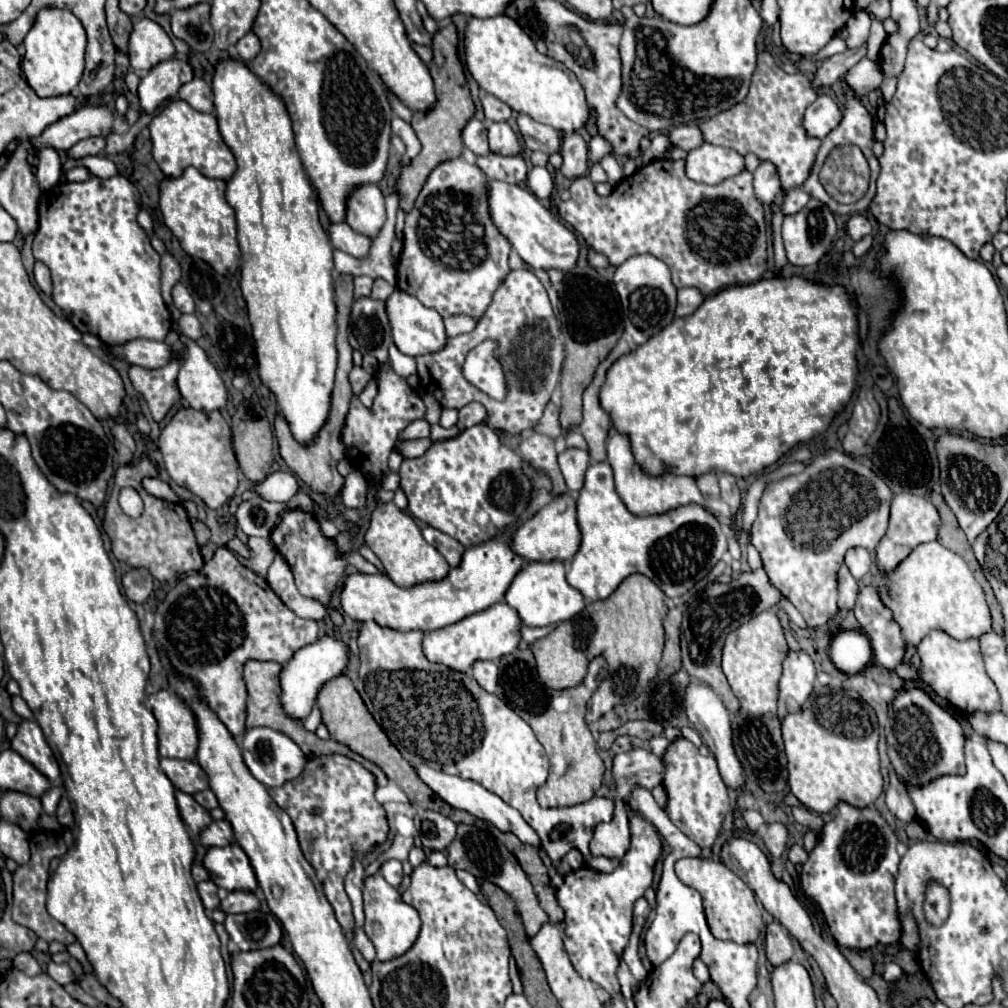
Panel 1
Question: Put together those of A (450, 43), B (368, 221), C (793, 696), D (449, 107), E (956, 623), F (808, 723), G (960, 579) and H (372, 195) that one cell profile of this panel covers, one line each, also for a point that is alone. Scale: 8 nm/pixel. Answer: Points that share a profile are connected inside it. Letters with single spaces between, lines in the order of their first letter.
A D
B H
C
E G
F

